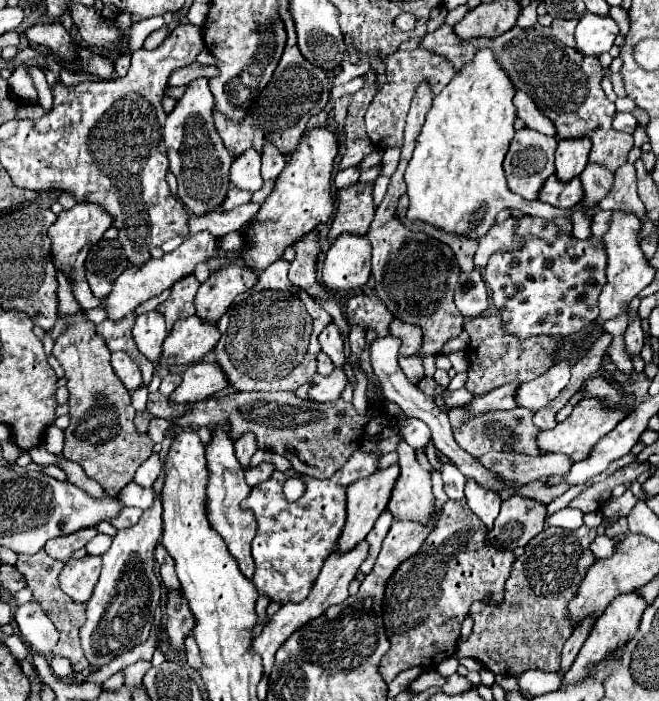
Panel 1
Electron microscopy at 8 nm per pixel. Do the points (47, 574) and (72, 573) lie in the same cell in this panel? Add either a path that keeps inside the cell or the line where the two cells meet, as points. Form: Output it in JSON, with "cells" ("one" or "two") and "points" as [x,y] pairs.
{"cells":"two","points":[[64,563],[64,568],[58,577],[61,590],[67,596],[70,596],[73,602],[86,604]]}

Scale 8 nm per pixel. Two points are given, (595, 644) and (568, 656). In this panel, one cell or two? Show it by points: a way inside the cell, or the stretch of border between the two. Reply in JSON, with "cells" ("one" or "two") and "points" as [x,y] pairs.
{"cells":"two","points":[[564,673],[569,671],[575,658],[579,655],[585,640],[593,629],[596,617]]}

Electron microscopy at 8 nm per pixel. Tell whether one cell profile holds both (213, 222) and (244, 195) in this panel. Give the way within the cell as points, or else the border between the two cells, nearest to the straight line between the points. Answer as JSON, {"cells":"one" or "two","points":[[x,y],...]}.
{"cells":"two","points":[[219,210],[231,211],[234,208],[237,208],[238,206],[241,206],[243,204],[247,204],[251,201]]}

